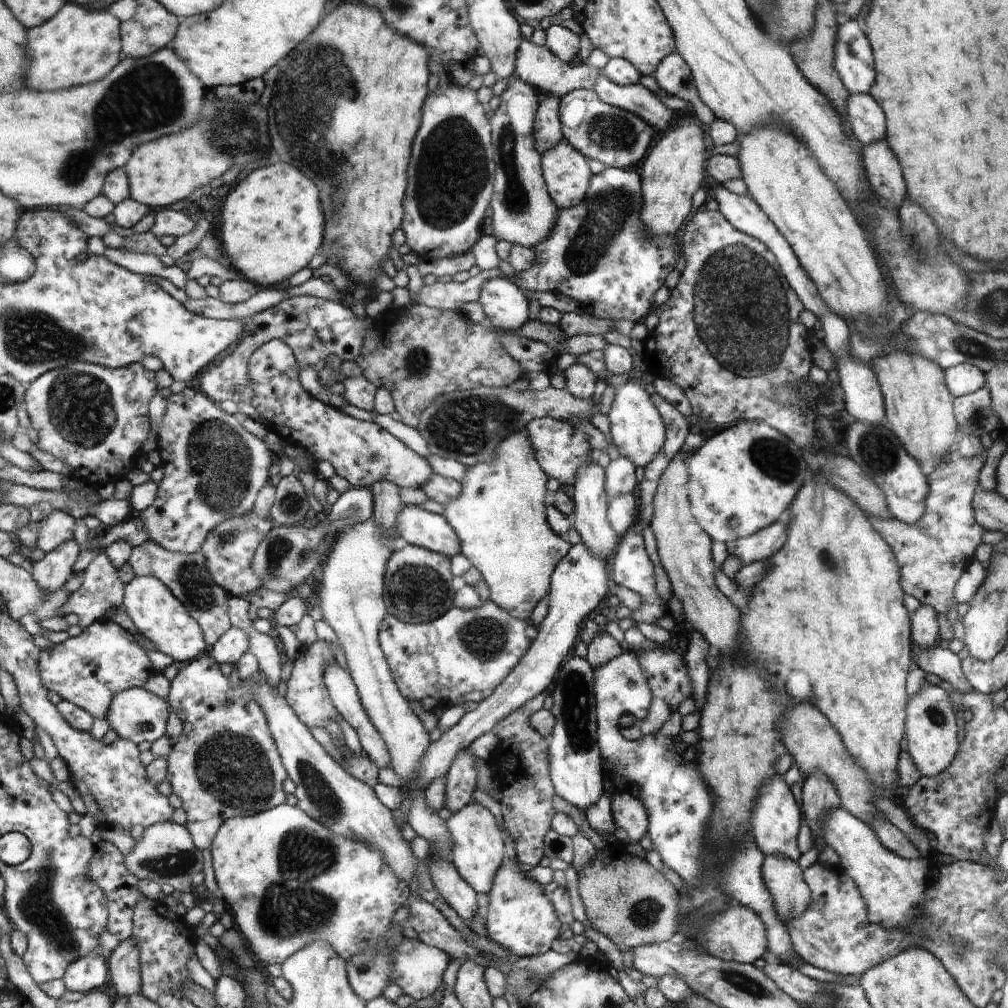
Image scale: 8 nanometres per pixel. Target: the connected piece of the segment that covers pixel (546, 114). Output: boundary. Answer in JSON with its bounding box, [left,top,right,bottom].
[536,95,564,154]

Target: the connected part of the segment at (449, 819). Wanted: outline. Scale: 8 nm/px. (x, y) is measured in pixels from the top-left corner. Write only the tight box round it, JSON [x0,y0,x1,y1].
[445,800,504,894]

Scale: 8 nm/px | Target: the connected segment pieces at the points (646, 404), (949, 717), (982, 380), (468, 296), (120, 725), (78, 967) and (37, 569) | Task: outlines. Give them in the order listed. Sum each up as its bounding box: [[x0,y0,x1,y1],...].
[[607,382,666,468],[906,685,958,778],[944,364,986,398],[416,269,509,310],[107,687,172,745],[66,954,110,992],[34,539,83,594]]

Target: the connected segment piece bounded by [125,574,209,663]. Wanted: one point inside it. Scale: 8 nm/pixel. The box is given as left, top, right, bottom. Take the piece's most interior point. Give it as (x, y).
(158, 613)

